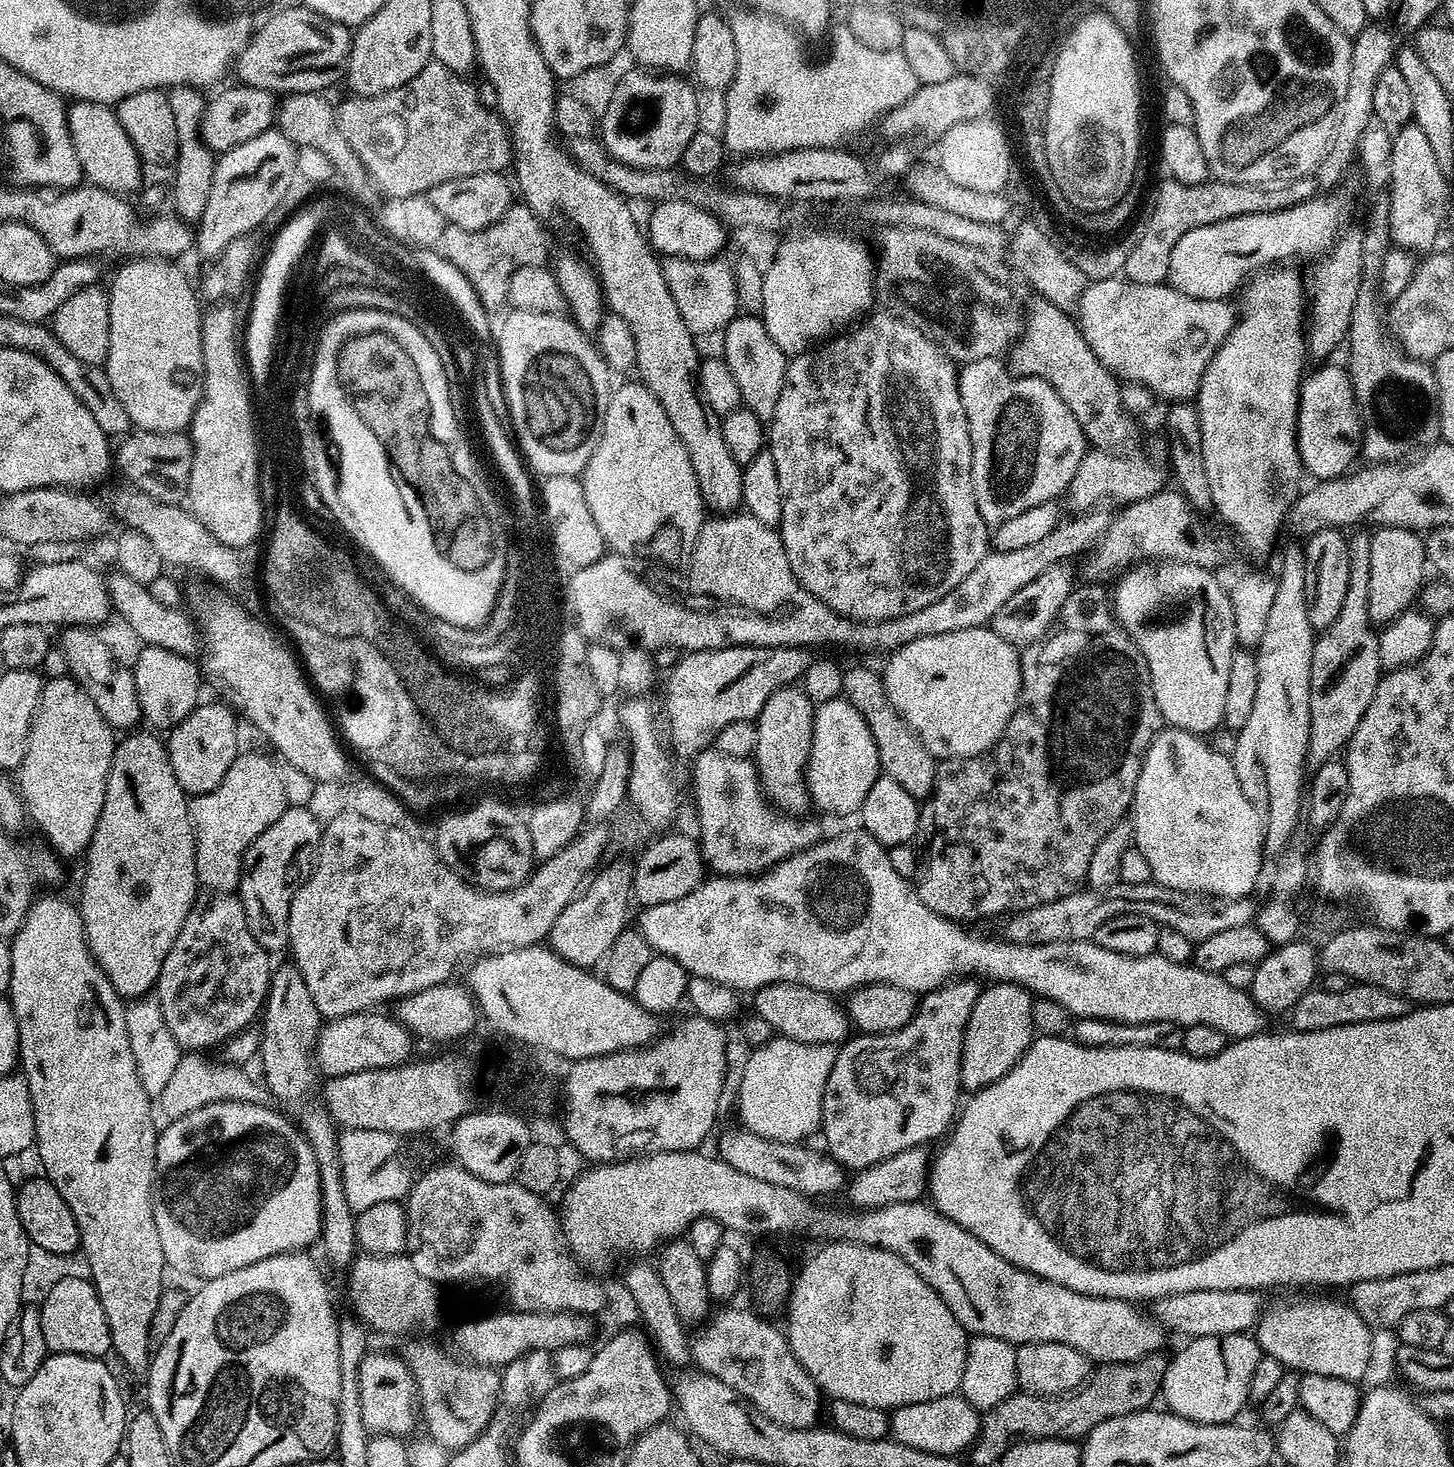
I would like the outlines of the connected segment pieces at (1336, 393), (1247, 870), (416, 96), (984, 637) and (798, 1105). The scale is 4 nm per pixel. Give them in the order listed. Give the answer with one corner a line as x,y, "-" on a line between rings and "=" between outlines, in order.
1328,362
1323,366
1317,367
1320,368
1317,372
1309,371
1307,375
1303,377
1300,381
1300,408
1296,411
1296,448
1300,452
1300,462
1305,473
1308,472
1315,478
1317,481
1321,480
1335,480
1338,476
1343,476
1353,467
1352,463
1355,462
1356,456
1358,460
1358,453
1362,448
1362,425
1360,423
1360,409
1356,406
1356,394
1352,389
1352,378
1348,375
1347,367
1341,366
1340,368
1336,362
=
1165,727
1152,739
1132,795
1131,822
1134,846
1150,862
1157,884
1183,892
1205,892
1208,896
1251,897
1260,880
1260,863
1266,859
1261,813
1238,782
1231,759
1207,744
1195,732
=
430,62
426,66
422,66
422,70
418,70
418,74
414,74
414,78
410,78
410,82
406,82
386,94
378,94
377,96
353,95
351,99
342,101
336,108
338,126
342,130
342,135
346,137
346,142
350,142
350,150
354,150
354,154
358,154
362,166
370,174
373,185
379,191
381,188
386,195
392,196
391,198
423,196
434,186
438,186
442,182
450,182
450,178
466,178
470,174
486,174
487,172
504,172
507,169
507,164
509,167
513,163
512,138
508,135
508,125
500,119
499,111
493,110
480,99
475,83
472,85
468,78
465,78
461,73
450,70
441,64
=
991,627
942,630
933,636
918,638
918,642
910,642
906,646
902,646
897,652
891,653
887,660
888,665
882,668
882,675
890,702
898,710
901,718
912,727
916,737
926,746
926,750
930,750
930,754
940,760
964,760
967,756
980,756
988,751
1004,733
1004,728
1016,710
1016,700
1020,697
1020,652
1010,642
998,638
998,634
994,634
=
774,1036
760,1048
753,1049
749,1055
738,1088
738,1112
741,1125
752,1133
767,1140
799,1143
807,1139
815,1129
821,1127
826,1082
833,1069
837,1047
833,1044
810,1044
794,1042
784,1036

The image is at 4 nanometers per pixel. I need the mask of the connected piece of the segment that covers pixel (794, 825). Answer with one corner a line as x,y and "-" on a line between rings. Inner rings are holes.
714,746
696,753
692,764
692,796
696,799
696,824
700,827
700,858
718,876
758,876
787,856
806,850
821,839
822,832
812,820
777,810
760,787
760,774
751,759
730,758

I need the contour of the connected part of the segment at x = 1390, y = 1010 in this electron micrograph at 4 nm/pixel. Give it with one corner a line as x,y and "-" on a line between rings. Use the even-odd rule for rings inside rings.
1354,982
1346,990
1331,992
1323,986
1314,986
1298,1002
1294,1002
1290,1013
1291,1027
1298,1032
1310,1030
1330,1030
1330,1026
1346,1026
1358,1022
1378,1022
1405,1016
1410,1010
1409,1001
1398,994
1390,994
1390,990
1382,990
1378,986

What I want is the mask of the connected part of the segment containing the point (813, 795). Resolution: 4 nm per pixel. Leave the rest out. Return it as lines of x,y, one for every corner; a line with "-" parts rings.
842,696
817,705
812,721
811,757
805,772
809,799
814,808
828,814
855,815
881,775
878,750
870,728
857,708

